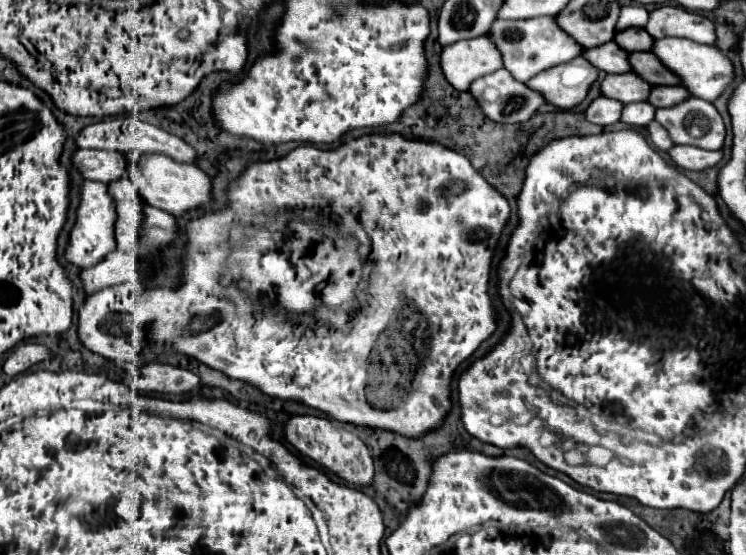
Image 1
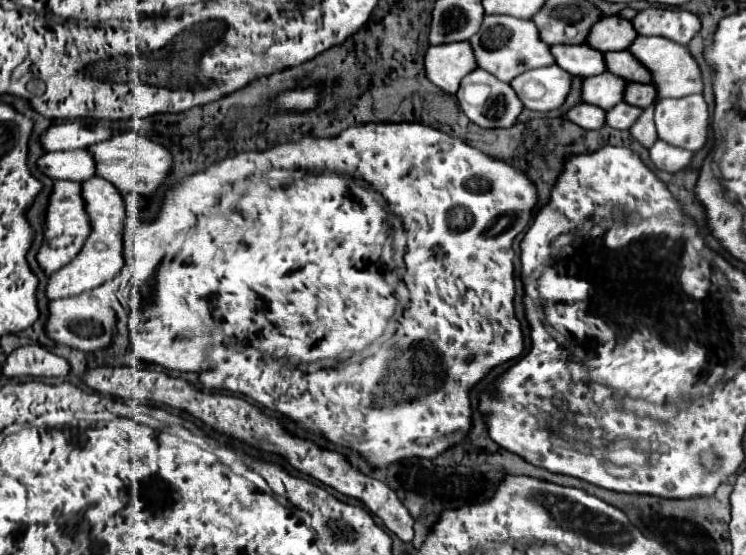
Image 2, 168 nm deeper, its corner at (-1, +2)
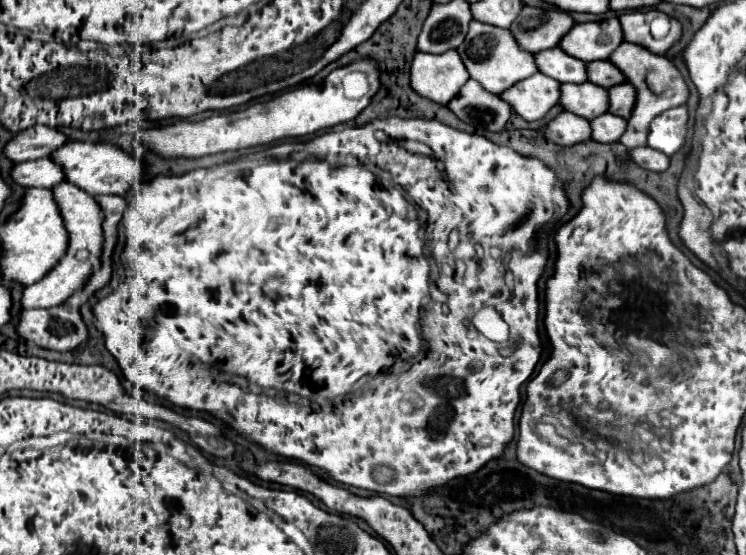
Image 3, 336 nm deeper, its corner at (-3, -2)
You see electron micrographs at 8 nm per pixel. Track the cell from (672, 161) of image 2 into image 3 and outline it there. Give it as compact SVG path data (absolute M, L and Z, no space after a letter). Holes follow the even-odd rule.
M650 146L634 148L634 150L630 150L630 156L638 166L642 166L646 170L652 170L652 172L664 172L670 166L670 158L662 152L658 152L658 150L650 148Z

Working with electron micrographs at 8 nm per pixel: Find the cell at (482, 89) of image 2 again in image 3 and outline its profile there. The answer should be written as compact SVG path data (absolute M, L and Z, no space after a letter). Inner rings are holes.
M472 78L462 86L456 98L450 100L448 108L460 120L488 132L502 132L512 116L512 106L506 100L500 100L498 94L484 90Z

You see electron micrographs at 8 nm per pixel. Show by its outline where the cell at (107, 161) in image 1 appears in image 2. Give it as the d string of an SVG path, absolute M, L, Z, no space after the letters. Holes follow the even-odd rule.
M88 150L70 152L48 152L36 160L36 166L48 178L82 182L94 174L94 158Z

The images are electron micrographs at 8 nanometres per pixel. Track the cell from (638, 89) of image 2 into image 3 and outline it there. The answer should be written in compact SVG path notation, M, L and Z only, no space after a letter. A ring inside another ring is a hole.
M624 82L624 84L610 88L608 94L610 94L610 110L608 112L628 118L636 104L636 88L632 88L632 84Z

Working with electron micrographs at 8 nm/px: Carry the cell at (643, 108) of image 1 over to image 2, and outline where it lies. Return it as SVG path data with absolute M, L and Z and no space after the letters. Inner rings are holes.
M620 102L606 112L606 126L616 130L628 130L634 124L634 120L640 116L640 112L642 112L640 108L630 108L630 104Z

